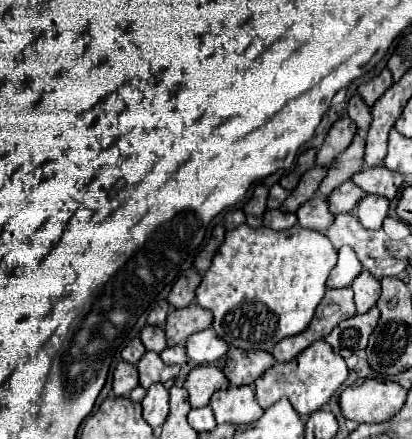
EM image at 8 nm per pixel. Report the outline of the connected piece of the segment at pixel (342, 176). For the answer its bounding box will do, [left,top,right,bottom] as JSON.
[319,134,365,196]

